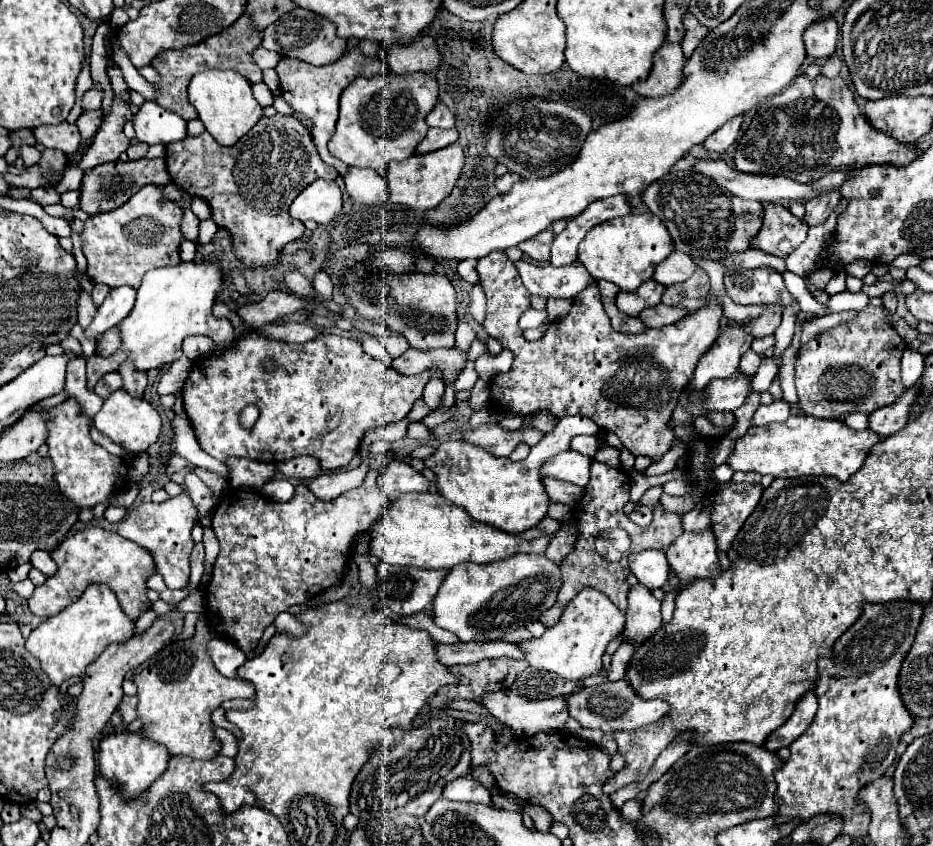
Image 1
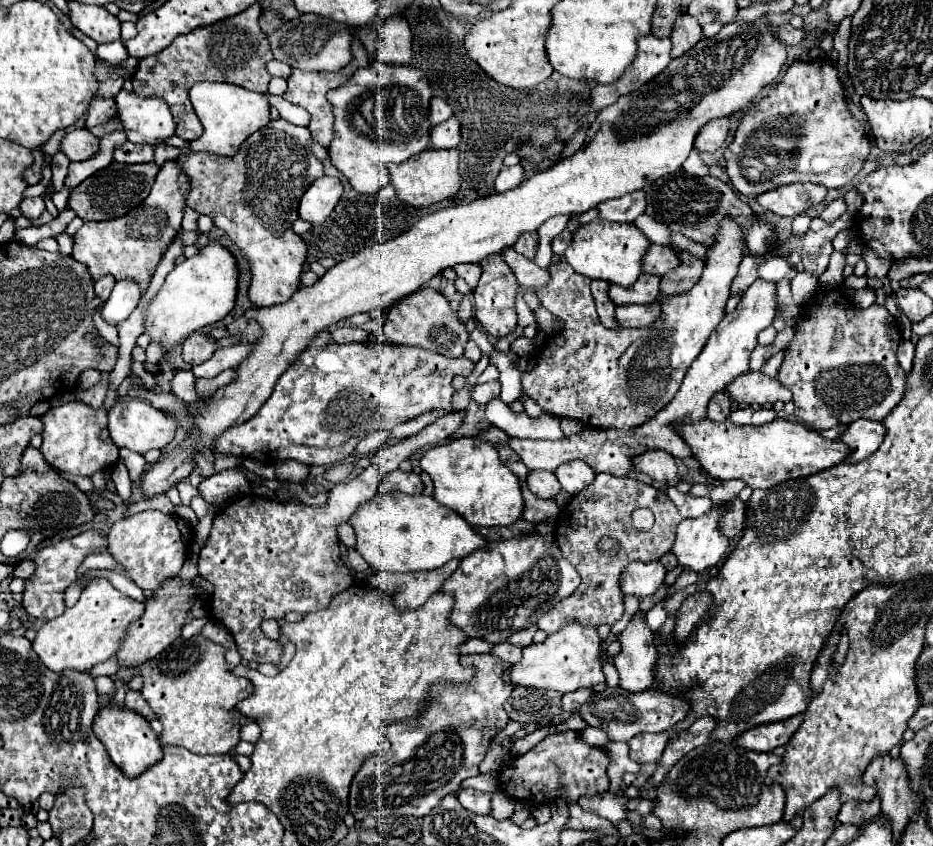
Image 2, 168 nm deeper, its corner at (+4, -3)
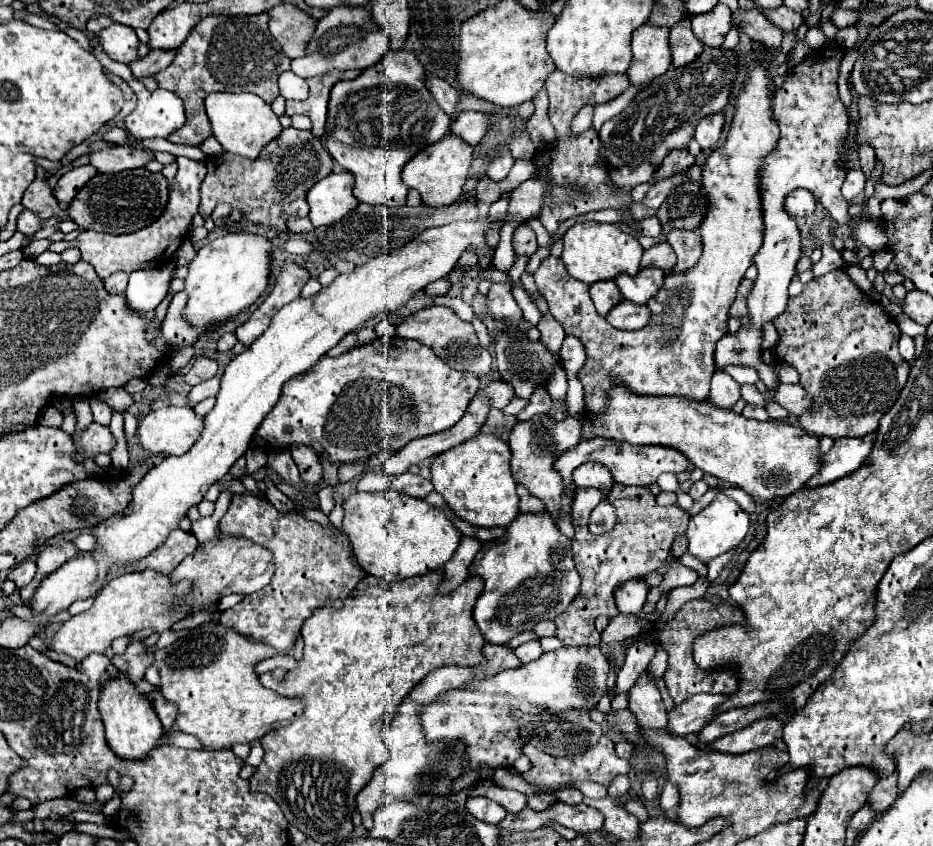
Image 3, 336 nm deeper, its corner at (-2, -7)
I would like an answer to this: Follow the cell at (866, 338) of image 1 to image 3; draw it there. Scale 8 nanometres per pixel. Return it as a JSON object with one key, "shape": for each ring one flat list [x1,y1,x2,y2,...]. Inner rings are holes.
{"shape":[[843,269,831,271,819,279,813,279,805,285,799,297,789,299,785,313,781,313,773,325,779,331,777,357,793,365,799,373,799,385,811,395,811,411,799,415,799,425,817,437,829,435,839,437,863,437,871,431,877,431,879,419,891,405,895,405,907,377,909,363,899,355,897,343,901,331,897,323,883,311,883,307,869,299]]}

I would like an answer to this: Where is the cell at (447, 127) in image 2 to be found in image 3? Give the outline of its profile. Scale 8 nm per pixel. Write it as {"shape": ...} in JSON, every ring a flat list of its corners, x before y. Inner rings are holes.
{"shape":[[463,111,451,123,451,133,467,141,469,145,477,145,481,137,487,133,491,119,477,111]]}

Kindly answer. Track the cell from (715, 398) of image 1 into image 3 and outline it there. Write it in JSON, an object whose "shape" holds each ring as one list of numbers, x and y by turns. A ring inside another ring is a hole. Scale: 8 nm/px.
{"shape":[[779,383,775,385,775,389,769,389,769,395,771,395,771,401,779,403,791,415,799,415,811,407,811,399,799,383,797,385]]}

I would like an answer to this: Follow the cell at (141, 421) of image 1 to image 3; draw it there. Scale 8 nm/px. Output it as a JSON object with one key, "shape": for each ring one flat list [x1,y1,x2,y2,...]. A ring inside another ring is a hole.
{"shape":[[167,405,141,417,137,435,149,453,183,455,199,437,203,419,191,407]]}

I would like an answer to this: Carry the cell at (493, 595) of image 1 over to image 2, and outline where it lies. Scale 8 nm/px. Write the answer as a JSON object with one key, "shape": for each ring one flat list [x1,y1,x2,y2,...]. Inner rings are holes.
{"shape":[[537,531,521,537,513,537,507,541,489,541,483,549,473,551,465,559,461,559,461,565,457,571,445,581,443,589,445,593,455,593,455,605,451,611,451,621,457,627,467,629,469,625,469,637,479,637,489,643,503,643,509,635,537,623,537,619,547,613,555,603,575,593,579,587,581,577,575,571,575,567,563,557,557,541,553,535,541,535]]}

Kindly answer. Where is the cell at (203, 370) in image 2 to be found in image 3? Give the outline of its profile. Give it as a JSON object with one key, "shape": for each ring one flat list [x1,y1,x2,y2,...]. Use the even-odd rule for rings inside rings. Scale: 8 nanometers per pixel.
{"shape":[[215,375,215,377,211,377,211,379,207,379,207,381,201,381,199,385,195,385,195,387,189,391,189,405,193,407,197,401,203,401,203,399,207,399,207,397,215,397,217,391,219,391,219,381,221,381,221,377]]}

